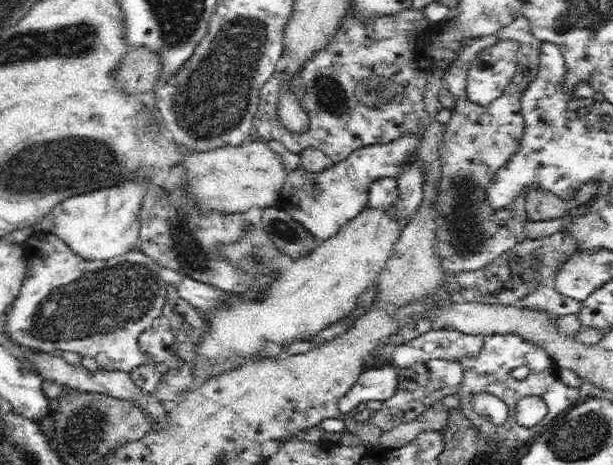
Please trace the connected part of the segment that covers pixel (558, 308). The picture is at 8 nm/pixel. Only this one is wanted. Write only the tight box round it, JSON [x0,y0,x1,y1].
[519,284,582,317]

